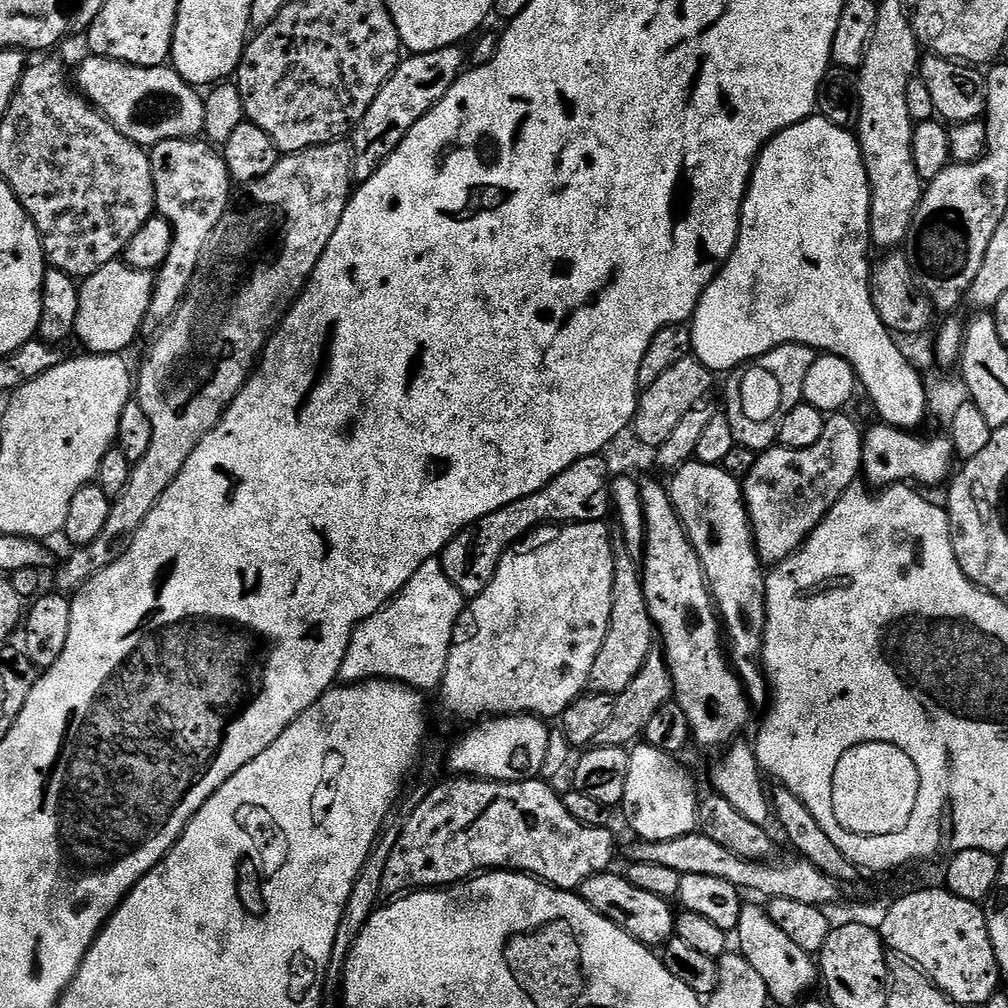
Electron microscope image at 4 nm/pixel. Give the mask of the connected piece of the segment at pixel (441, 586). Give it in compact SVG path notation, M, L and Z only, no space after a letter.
M439 559L427 560L382 611L357 624L346 658L342 658L339 679L344 684L360 684L363 680L397 680L417 690L439 689L448 652L454 643L452 631L463 608L465 611L466 598L456 589L454 582L446 578L443 563Z

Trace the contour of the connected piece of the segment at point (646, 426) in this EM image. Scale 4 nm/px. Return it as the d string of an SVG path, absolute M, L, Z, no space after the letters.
M690 355L682 362L670 366L670 370L662 374L662 378L658 378L649 388L639 393L634 421L638 438L649 446L660 448L662 442L666 442L666 438L670 438L670 433L677 428L678 422L682 422L684 415L690 414L690 410L707 401L704 399L712 388L712 376L714 376L713 369L706 367L695 355Z

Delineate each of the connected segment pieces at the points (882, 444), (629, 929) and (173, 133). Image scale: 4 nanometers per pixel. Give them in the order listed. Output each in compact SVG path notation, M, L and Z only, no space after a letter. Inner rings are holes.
M876 424L864 434L863 475L872 486L891 486L905 483L915 472L948 472L953 471L951 439L943 435L933 440L919 440L912 432L903 432L900 428L891 428L888 424ZM952 468L952 469L951 469Z
M609 870L586 878L578 894L594 911L605 916L610 922L614 922L614 926L630 934L639 944L653 950L667 944L676 935L677 913L672 912L673 905L646 890L638 890L638 886L628 881L627 875L620 873L619 876L616 870Z
M91 54L85 55L80 69L74 72L74 84L87 98L89 104L109 120L126 138L141 146L155 146L164 140L190 140L199 137L204 131L206 110L204 96L193 85L187 84L176 69L171 66L147 68L102 58Z

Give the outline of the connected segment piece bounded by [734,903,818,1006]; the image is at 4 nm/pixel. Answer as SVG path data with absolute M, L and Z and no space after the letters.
M745 903L740 909L740 917L738 918L738 926L734 929L734 940L738 945L738 951L741 956L746 958L746 962L750 962L750 966L754 966L754 970L758 970L758 974L762 977L762 982L766 982L766 990L769 997L773 1001L776 1000L780 1004L799 1005L800 1001L809 995L808 992L812 987L818 984L818 964L814 959L813 953L802 950L802 946L798 946L798 942L786 938L786 933L779 926L774 926L774 922L770 918L767 907L756 904Z

